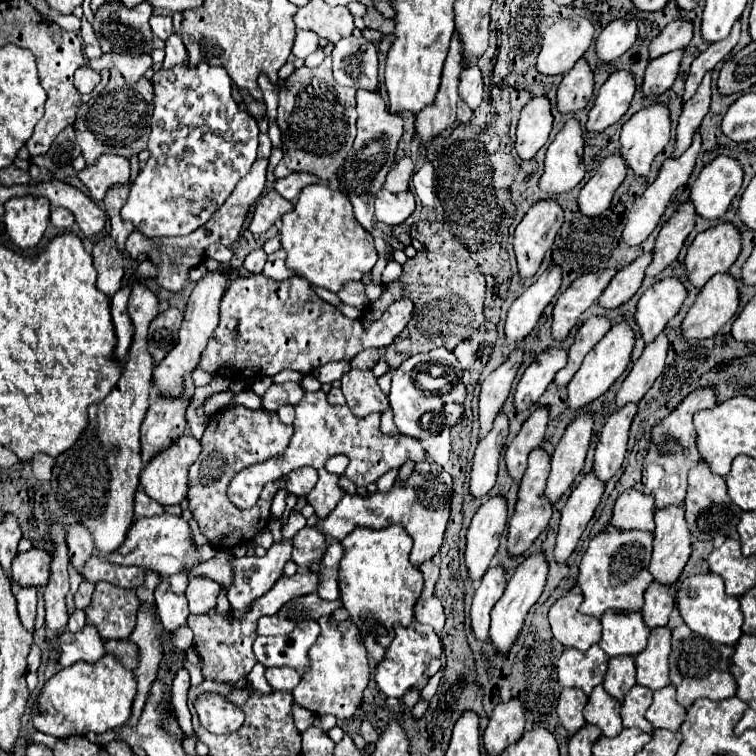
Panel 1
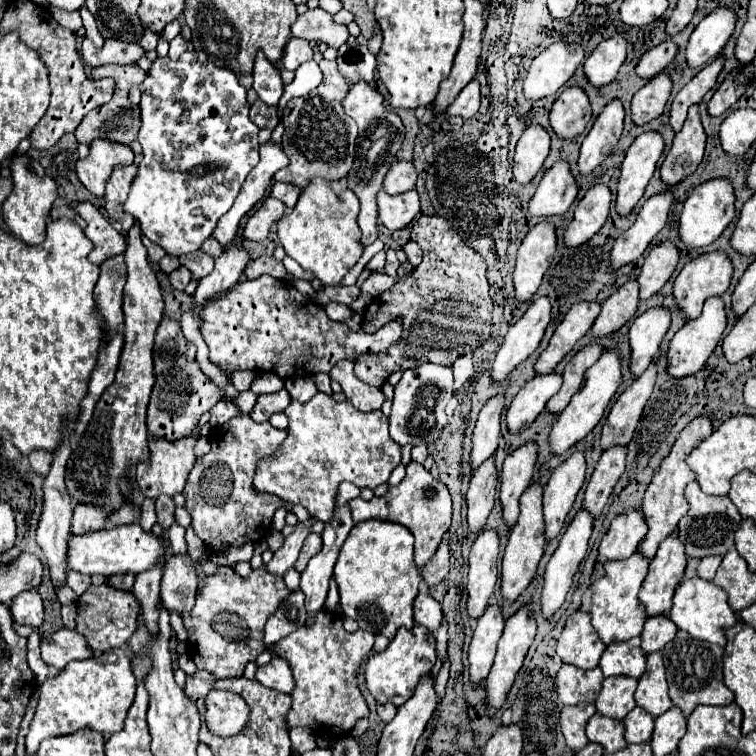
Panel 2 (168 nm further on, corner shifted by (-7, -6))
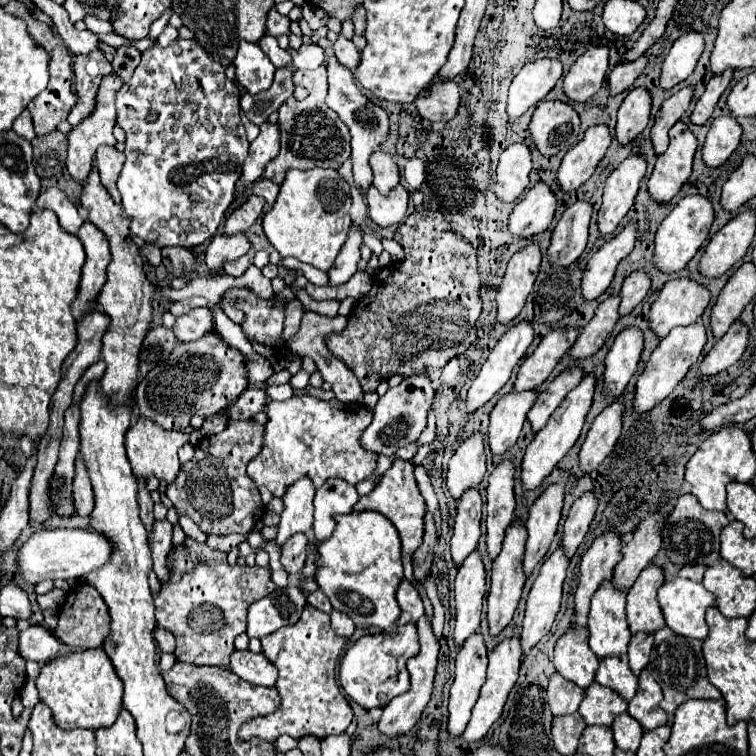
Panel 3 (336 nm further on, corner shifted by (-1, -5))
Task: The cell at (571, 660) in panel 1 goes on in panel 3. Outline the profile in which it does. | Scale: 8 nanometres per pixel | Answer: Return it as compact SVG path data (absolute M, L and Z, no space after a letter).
M555 672L549 678L547 698L549 698L549 706L551 706L553 716L573 714L579 708L583 696L585 696L585 690L581 686L577 686L575 682L563 680L563 676L559 672Z

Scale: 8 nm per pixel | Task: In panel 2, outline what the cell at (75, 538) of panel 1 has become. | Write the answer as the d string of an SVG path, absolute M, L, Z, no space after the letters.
M75 505L73 511L73 535L85 535L103 529L107 523L107 513L97 509L97 505Z

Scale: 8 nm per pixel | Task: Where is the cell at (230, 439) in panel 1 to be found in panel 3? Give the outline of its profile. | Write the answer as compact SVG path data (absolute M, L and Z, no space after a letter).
M229 420L223 432L203 438L193 460L185 462L175 484L167 486L167 496L173 502L177 514L189 516L205 534L249 534L257 520L263 516L265 506L245 468L261 452L263 436L265 426L259 422Z

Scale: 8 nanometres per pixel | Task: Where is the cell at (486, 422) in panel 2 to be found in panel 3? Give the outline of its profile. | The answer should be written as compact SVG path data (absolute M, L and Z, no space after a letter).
M477 432L455 450L449 460L447 470L447 488L455 500L463 494L463 490L471 486L479 486L485 476L485 444L483 434Z

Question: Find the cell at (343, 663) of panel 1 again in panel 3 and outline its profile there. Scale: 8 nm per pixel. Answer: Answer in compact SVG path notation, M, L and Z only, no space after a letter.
M307 604L301 618L293 626L283 626L275 634L261 638L261 644L263 654L279 670L275 688L281 694L281 708L273 714L247 722L239 736L243 736L243 740L257 736L275 742L281 734L289 734L297 740L303 736L325 738L331 734L343 734L353 720L353 710L335 680L335 668L341 652L347 646L347 638L335 634L329 614Z

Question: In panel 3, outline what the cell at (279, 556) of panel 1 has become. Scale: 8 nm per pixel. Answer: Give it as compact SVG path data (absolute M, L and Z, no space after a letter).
M303 478L297 480L289 490L287 496L283 496L285 510L281 512L279 532L277 532L277 546L281 548L293 534L307 534L313 526L313 496L315 486L311 480Z

